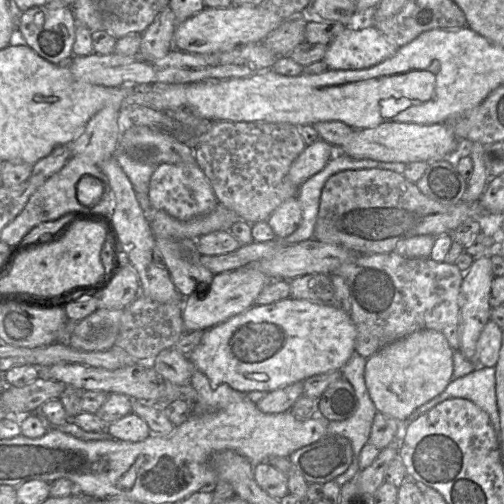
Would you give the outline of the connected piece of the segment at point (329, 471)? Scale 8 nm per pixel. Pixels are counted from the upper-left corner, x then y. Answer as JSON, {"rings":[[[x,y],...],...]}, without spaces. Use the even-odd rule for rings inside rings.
{"rings":[[[326,433],[317,442],[298,449],[288,458],[307,483],[323,485],[348,469],[353,449],[346,437]]]}

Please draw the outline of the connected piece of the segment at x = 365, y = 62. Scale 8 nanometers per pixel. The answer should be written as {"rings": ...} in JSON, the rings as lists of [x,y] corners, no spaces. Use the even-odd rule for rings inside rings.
{"rings":[[[357,22],[347,26],[327,46],[323,61],[327,69],[333,70],[357,70],[374,66],[394,55],[397,50],[394,44],[389,42],[385,36],[372,24]]]}

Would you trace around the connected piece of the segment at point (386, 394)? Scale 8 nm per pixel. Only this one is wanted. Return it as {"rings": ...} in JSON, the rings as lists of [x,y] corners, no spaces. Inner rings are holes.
{"rings":[[[431,329],[415,331],[367,359],[365,383],[377,411],[401,423],[415,409],[439,395],[453,379],[454,350],[445,336]]]}

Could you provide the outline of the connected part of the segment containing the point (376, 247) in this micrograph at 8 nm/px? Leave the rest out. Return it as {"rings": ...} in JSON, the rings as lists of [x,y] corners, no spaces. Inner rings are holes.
{"rings":[[[380,168],[345,170],[332,175],[322,189],[313,238],[323,243],[342,246],[354,254],[382,254],[392,252],[399,241],[414,236],[438,237],[450,234],[465,220],[478,219],[484,213],[479,202],[442,204],[430,199],[415,183],[391,170]]]}

